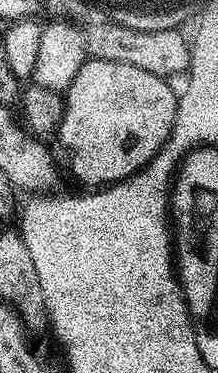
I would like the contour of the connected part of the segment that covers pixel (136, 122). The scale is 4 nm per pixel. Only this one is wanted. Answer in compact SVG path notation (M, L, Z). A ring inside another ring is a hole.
M88 58L81 66L81 70L77 70L77 78L73 78L73 82L67 87L65 93L63 121L59 124L57 140L60 140L71 151L71 160L75 166L75 174L83 183L87 184L85 186L110 186L116 184L117 181L142 170L159 153L163 143L171 137L175 111L179 105L176 89L171 89L167 84L170 83L164 77L157 74L149 74L149 70L141 70L141 66L129 66L125 62L109 62L108 60Z

